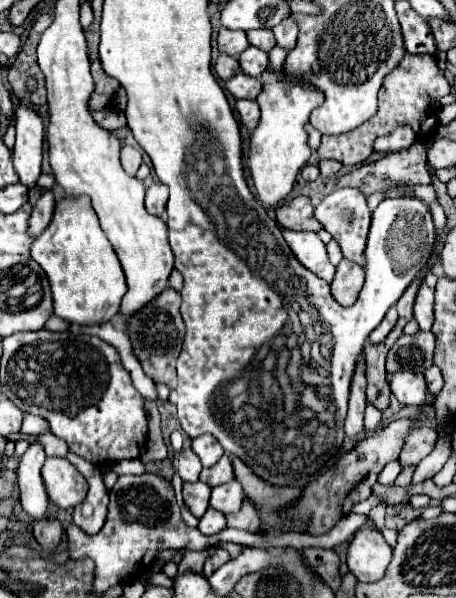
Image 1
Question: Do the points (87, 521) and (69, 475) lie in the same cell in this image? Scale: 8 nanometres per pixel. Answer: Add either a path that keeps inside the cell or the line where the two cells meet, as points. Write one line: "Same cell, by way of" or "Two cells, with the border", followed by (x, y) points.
Two cells, with the border (66, 457), (85, 477), (88, 484), (86, 498), (74, 509)

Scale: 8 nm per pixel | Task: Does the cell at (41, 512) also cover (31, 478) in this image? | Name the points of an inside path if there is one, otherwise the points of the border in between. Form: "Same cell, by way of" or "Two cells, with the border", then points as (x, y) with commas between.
Same cell, by way of (34, 495)

